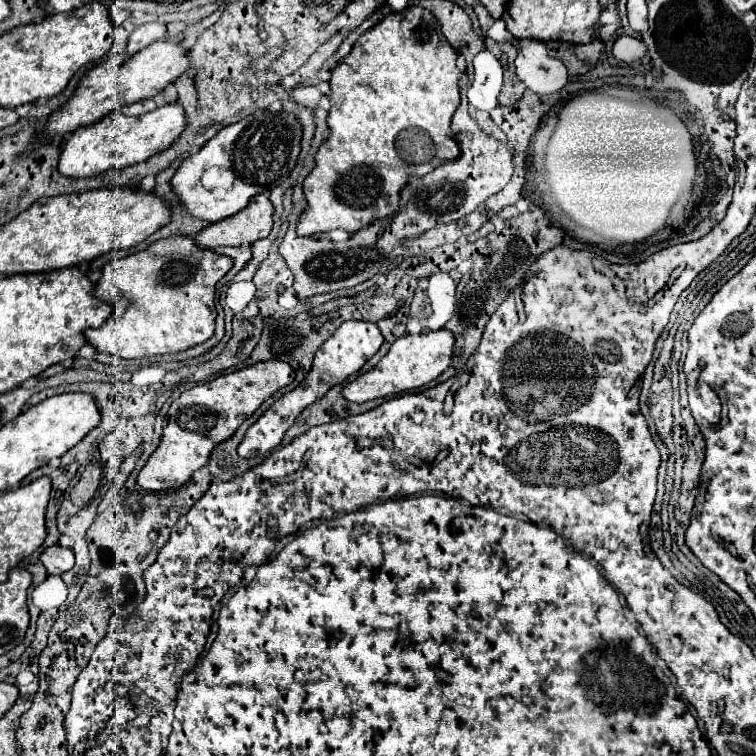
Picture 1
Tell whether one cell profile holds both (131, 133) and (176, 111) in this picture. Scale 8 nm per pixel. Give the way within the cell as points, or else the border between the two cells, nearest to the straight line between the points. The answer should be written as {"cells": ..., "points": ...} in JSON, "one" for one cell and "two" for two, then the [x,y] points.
{"cells":"one","points":[[153,126]]}

